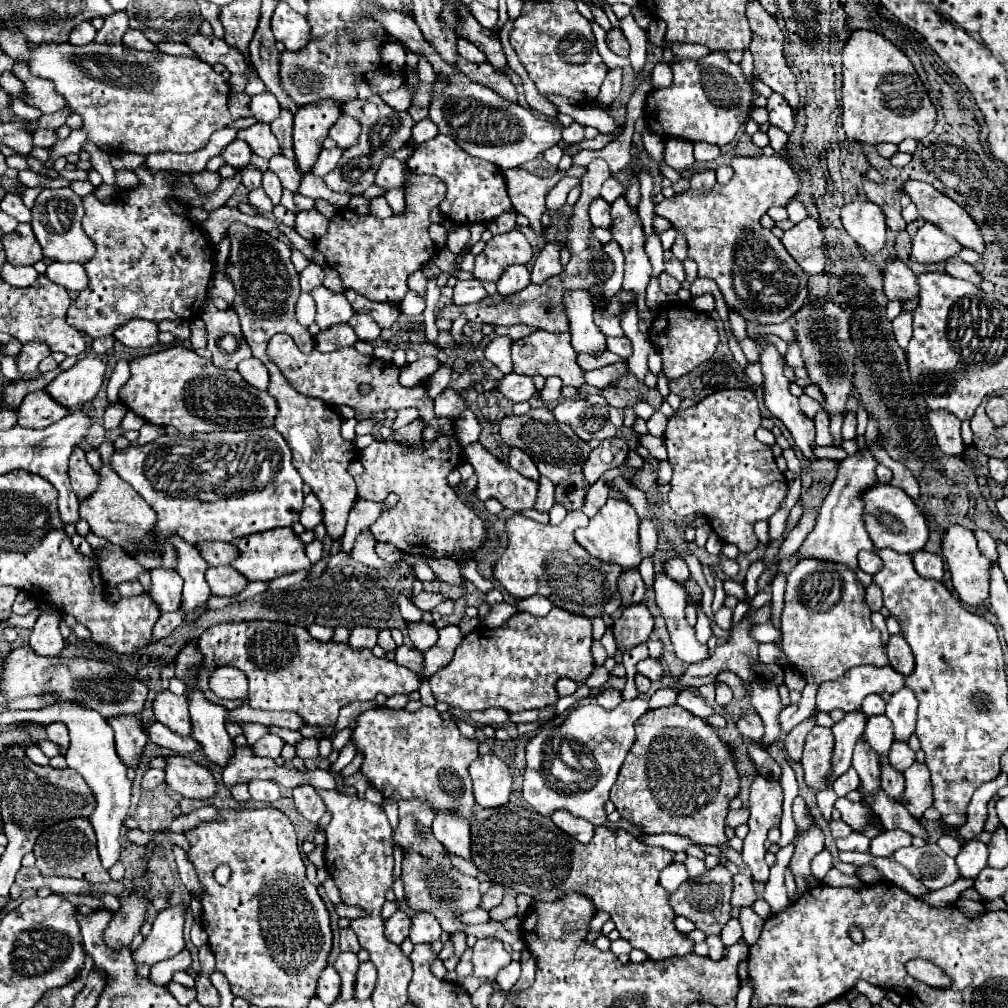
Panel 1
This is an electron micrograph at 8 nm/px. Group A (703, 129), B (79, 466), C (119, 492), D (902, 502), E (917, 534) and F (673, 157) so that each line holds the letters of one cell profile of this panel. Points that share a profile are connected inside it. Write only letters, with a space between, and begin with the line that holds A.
A
B
C
D E
F

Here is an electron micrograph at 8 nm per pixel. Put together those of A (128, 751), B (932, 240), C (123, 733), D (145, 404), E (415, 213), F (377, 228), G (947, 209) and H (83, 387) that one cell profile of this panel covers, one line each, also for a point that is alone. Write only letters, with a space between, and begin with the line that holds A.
A C
B
D
E F
G
H

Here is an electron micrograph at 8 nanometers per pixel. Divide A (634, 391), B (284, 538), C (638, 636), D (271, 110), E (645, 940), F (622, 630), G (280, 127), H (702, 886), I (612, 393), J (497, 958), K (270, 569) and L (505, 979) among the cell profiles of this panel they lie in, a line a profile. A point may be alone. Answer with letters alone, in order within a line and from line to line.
A I
B K
C F
D
E
G
H
J
L

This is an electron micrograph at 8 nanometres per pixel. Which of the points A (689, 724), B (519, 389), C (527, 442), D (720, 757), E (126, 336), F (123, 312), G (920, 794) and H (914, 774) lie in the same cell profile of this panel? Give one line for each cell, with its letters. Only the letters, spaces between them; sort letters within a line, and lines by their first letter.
A D
B
C
E
F
G H

